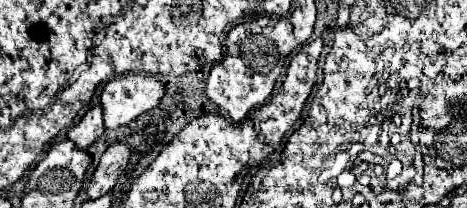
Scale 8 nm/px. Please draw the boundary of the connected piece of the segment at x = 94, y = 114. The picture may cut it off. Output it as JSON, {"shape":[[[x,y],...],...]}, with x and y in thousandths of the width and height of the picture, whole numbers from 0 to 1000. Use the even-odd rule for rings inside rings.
{"shape":[[[201,510],[193,519],[180,567],[154,615],[146,625],[146,663],[176,721],[184,721],[206,663],[214,663],[223,635],[223,587],[218,587],[218,519]]]}

